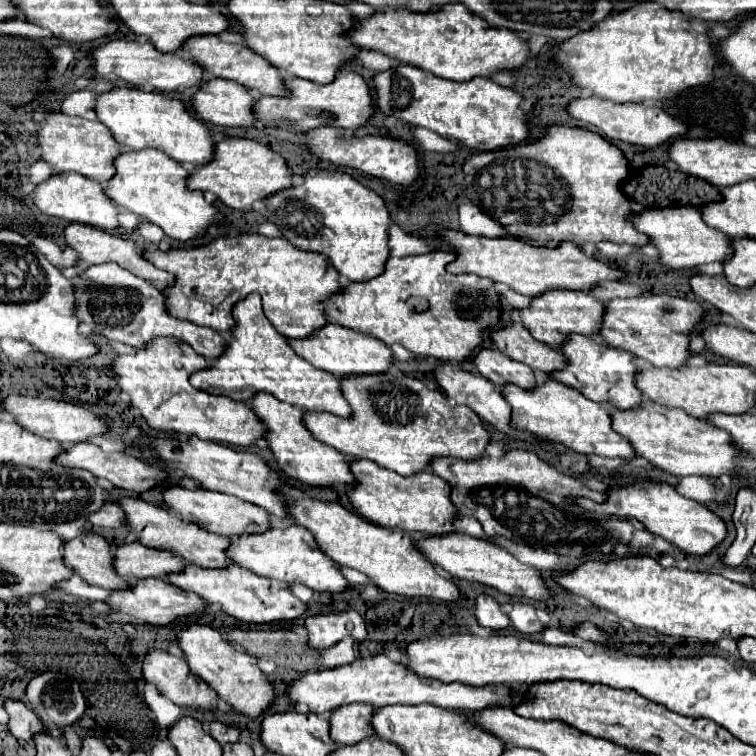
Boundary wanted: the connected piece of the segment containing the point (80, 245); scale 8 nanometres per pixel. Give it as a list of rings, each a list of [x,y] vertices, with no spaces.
[[[70,224],[66,226],[64,230],[64,236],[66,236],[66,242],[70,248],[74,248],[80,256],[82,262],[86,262],[88,266],[94,266],[94,264],[106,264],[106,262],[116,262],[120,264],[122,268],[130,270],[134,276],[138,278],[144,278],[148,282],[160,282],[162,288],[168,288],[168,286],[174,286],[176,284],[176,276],[174,274],[168,274],[160,268],[156,268],[152,262],[148,262],[144,258],[144,250],[132,240],[132,238],[122,238],[122,236],[116,236],[116,234],[110,234],[110,232],[104,232],[100,228],[94,228],[94,226],[88,226],[88,224]]]

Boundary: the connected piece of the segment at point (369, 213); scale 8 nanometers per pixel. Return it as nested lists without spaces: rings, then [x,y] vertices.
[[[310,170],[302,186],[278,192],[266,198],[264,204],[268,206],[268,220],[284,232],[288,242],[300,250],[324,254],[340,276],[350,282],[366,282],[384,272],[384,264],[390,258],[388,228],[392,220],[384,200],[352,176]]]

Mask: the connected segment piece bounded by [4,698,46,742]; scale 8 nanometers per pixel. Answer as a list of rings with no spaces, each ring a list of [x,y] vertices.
[[[6,700],[6,712],[10,714],[10,722],[8,722],[8,728],[10,732],[24,740],[24,742],[32,742],[34,734],[40,734],[40,732],[46,732],[44,724],[36,718],[36,714],[22,702],[18,700]]]

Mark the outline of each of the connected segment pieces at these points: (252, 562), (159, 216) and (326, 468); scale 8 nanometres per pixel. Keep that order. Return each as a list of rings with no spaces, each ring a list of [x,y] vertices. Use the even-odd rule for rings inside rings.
[[[290,524],[286,528],[270,528],[266,534],[258,536],[248,534],[238,538],[238,542],[232,540],[230,556],[242,568],[258,572],[264,578],[284,582],[284,586],[304,584],[316,592],[344,592],[350,588],[350,582],[344,578],[340,566],[318,548],[312,532],[298,524]]]
[[[140,150],[140,152],[124,152],[116,160],[118,174],[108,182],[108,198],[124,208],[130,210],[148,222],[160,226],[166,236],[178,242],[190,242],[196,238],[204,238],[210,226],[216,226],[222,222],[222,216],[218,210],[204,200],[204,194],[198,190],[190,190],[186,186],[186,180],[190,172],[172,160],[162,150]]]
[[[258,394],[258,398],[252,398],[254,404],[254,412],[260,416],[260,420],[264,420],[268,434],[266,440],[270,442],[270,450],[274,452],[276,460],[278,460],[278,468],[294,478],[300,480],[300,484],[308,484],[308,486],[316,486],[316,488],[332,488],[332,486],[354,486],[354,474],[350,470],[350,460],[348,456],[340,454],[338,450],[330,448],[328,444],[318,442],[310,430],[304,426],[304,414],[302,410],[280,402],[278,398],[274,398],[272,394]]]

